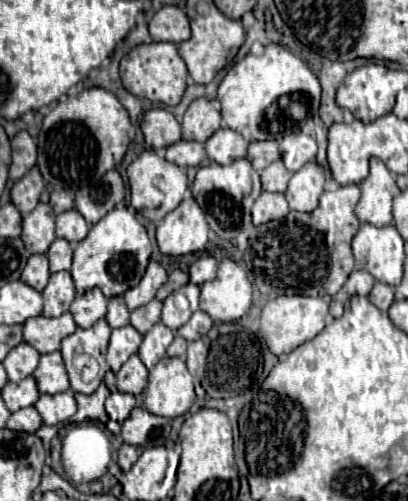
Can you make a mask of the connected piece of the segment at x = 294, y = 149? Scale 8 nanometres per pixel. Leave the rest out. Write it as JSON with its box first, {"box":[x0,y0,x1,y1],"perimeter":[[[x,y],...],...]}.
{"box":[279,133,317,173],"perimeter":[[[291,133],[289,137],[285,137],[279,145],[281,151],[281,159],[285,163],[285,167],[295,173],[299,171],[305,163],[313,161],[317,155],[317,141],[309,135],[303,133]]]}

